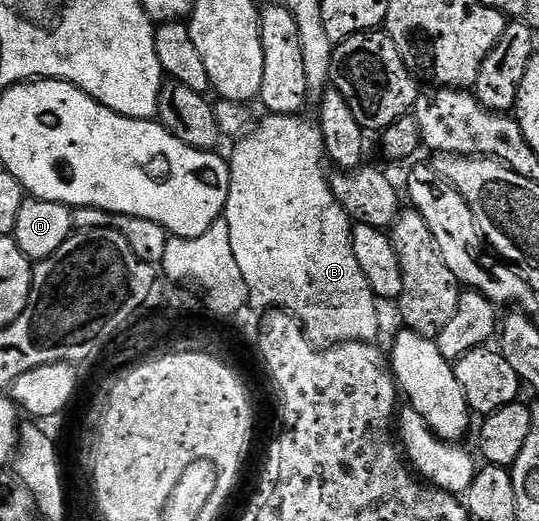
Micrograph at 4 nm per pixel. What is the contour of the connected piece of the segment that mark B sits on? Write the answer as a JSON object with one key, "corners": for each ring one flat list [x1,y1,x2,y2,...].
{"corners":[[267,113,265,115,266,119,262,123,255,125,253,129,249,131,245,136,237,139,233,143,234,151,228,154,228,161,230,164,230,187,228,188,228,200,226,201,226,213,224,215,226,223,228,224,228,233,232,235,232,256,236,256,236,265,240,267,240,273,244,276,244,284,248,284,250,289,250,301,249,305,259,306,262,312,269,311,271,308,277,308,279,310,286,311,287,314,294,315,299,322,302,323,306,335,309,336,310,341,315,344,337,344,340,342,368,342,373,343,375,341,374,337,378,334,378,306,380,306,379,299,374,297,372,288,368,284,368,276,364,276,364,271,360,269,360,263,356,260,356,252,352,252,352,236,350,235,352,229,352,223,350,217,344,212,344,208,336,200,336,196,332,192,330,187,330,180,327,171,322,171,322,162,324,166,324,159,326,158,326,149,324,148,324,140,322,139,322,134,318,131,318,123,313,117,302,118,301,113,297,114,271,114]]}

